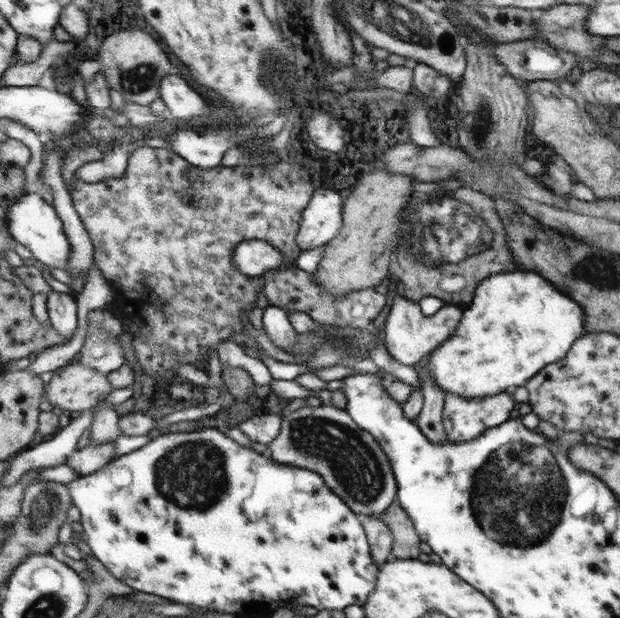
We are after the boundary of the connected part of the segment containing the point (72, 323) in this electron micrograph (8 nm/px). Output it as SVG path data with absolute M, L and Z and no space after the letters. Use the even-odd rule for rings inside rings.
M53 291L49 297L49 314L53 325L65 335L71 337L79 328L78 299L71 293Z

